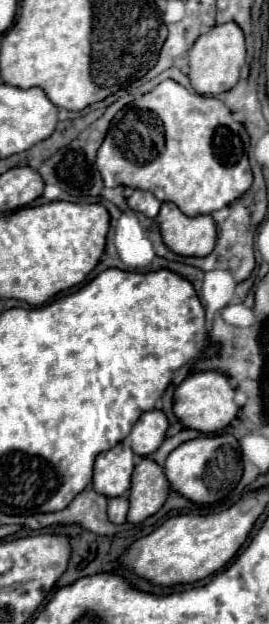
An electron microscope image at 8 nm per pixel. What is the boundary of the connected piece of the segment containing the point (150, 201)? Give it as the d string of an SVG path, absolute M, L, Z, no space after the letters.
M134 190L128 198L128 206L130 210L134 212L142 212L144 216L148 218L154 218L160 210L160 200L152 194L152 192L146 192L146 190Z

